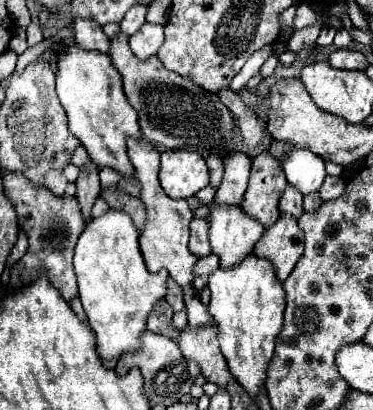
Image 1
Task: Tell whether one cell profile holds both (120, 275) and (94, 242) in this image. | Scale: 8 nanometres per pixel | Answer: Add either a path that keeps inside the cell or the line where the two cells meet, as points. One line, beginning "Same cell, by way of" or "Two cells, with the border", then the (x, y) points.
Same cell, by way of (104, 261)

